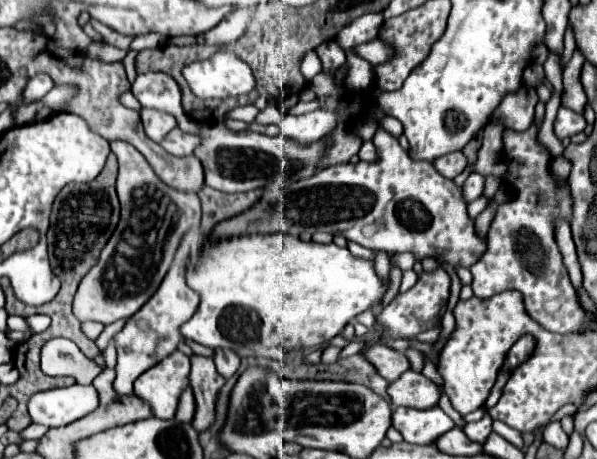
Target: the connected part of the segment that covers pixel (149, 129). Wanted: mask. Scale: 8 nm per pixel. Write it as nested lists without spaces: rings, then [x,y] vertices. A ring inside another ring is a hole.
[[[142,108],[140,116],[142,116],[142,124],[144,124],[146,136],[152,138],[154,142],[162,142],[166,138],[166,134],[176,128],[176,120],[166,112]]]

